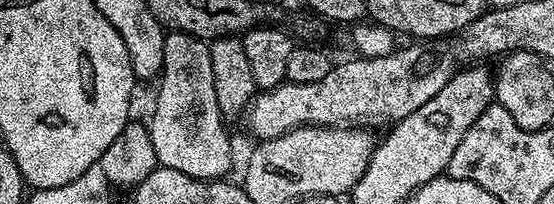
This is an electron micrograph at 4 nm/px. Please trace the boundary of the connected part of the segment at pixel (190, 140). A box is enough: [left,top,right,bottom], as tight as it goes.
[147,31,233,180]

